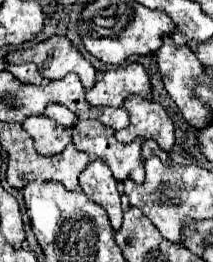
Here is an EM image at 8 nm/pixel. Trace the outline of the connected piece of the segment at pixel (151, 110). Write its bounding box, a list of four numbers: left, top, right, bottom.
[116,96,174,152]

